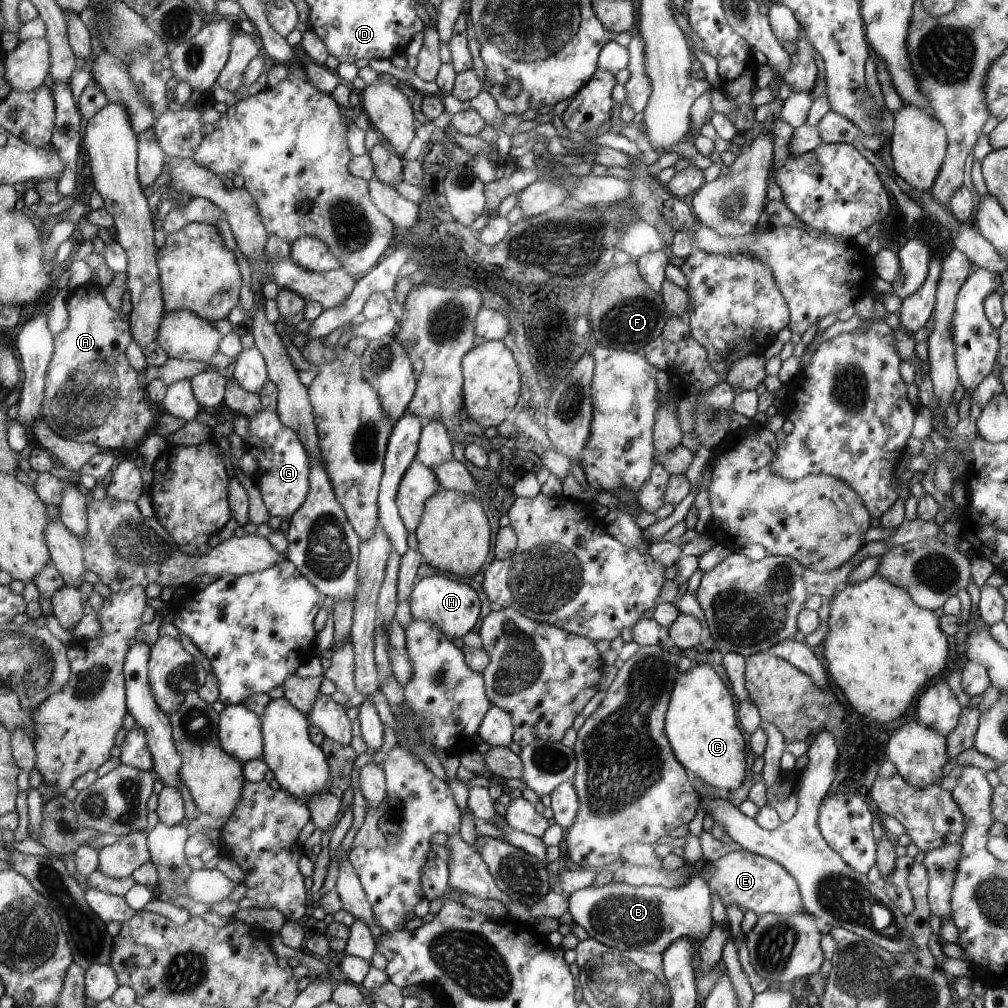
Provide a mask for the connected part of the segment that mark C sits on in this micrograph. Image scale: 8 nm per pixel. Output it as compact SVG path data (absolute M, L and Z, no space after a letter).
M694 663L686 672L676 672L664 732L674 757L690 774L723 794L742 786L749 753L738 728L734 698L713 666Z

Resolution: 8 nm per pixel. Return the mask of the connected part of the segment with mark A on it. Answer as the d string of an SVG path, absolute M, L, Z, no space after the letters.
M89 283L76 288L66 298L69 326L54 337L54 355L46 372L44 403L41 417L48 427L61 438L80 443L91 443L103 451L116 453L116 448L136 448L140 440L154 426L152 408L140 388L136 370L128 364L124 352L132 342L130 326L112 310L98 284Z

